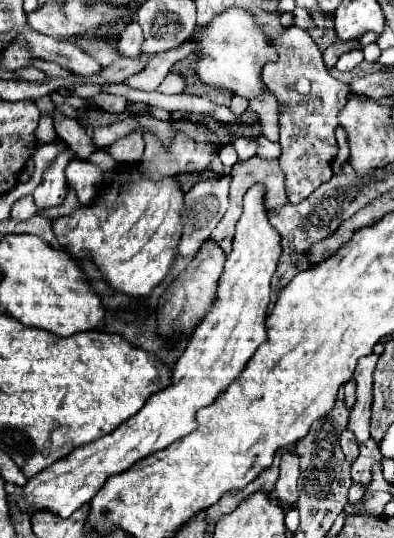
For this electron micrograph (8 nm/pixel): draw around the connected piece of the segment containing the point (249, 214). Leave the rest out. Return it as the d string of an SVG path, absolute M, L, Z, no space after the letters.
M253 186L245 194L245 208L241 220L237 222L233 250L227 256L225 270L219 278L215 304L195 328L187 350L173 366L173 386L153 394L145 406L113 430L113 434L75 448L63 460L29 478L17 498L19 512L35 514L39 510L47 510L67 518L81 506L89 504L109 476L129 470L141 458L147 458L177 438L193 432L197 428L197 410L209 406L223 390L227 390L227 386L245 368L257 346L267 340L265 316L269 304L269 280L277 268L279 256L279 234L267 222L263 186Z

